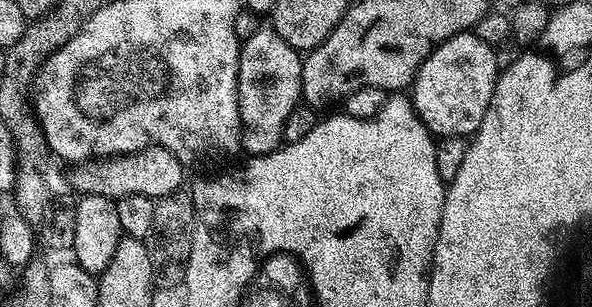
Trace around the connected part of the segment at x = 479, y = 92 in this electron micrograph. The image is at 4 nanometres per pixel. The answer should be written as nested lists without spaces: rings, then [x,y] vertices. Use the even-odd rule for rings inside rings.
[[[474,32],[455,34],[431,51],[416,72],[409,90],[411,105],[432,135],[439,138],[474,135],[481,120],[485,120],[500,73],[494,46],[485,44],[485,40],[478,38]]]

